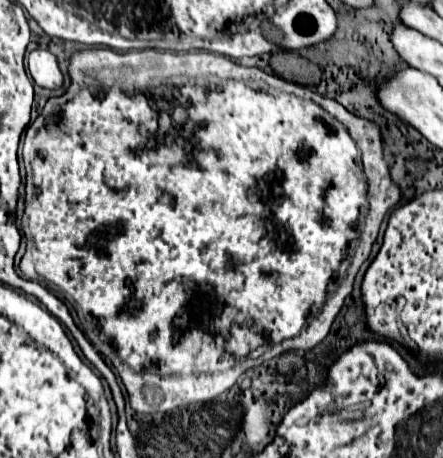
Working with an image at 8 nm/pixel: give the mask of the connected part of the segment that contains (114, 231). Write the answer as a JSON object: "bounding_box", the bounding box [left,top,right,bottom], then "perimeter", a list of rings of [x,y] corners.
{"bounding_box":[19,45,401,414],"perimeter":[[[84,45],[87,46],[85,52],[77,52],[71,56],[69,90],[60,97],[52,97],[45,104],[41,116],[25,131],[22,153],[26,169],[26,195],[21,223],[27,239],[27,247],[21,264],[19,264],[24,277],[28,280],[47,283],[43,285],[53,293],[62,293],[62,299],[70,302],[78,312],[83,326],[81,328],[89,340],[106,342],[99,348],[100,353],[111,360],[114,370],[121,376],[122,383],[129,394],[131,408],[143,414],[171,412],[173,408],[183,406],[183,404],[213,400],[215,396],[229,390],[245,370],[259,366],[263,360],[271,360],[287,350],[315,348],[329,334],[331,324],[343,306],[343,300],[351,294],[355,274],[371,252],[371,246],[377,238],[385,212],[393,208],[401,198],[401,190],[391,180],[389,164],[383,158],[381,128],[371,120],[365,120],[365,118],[359,118],[347,112],[339,102],[323,98],[317,92],[311,92],[309,86],[288,82],[278,76],[273,77],[272,74],[261,69],[258,64],[269,63],[271,54],[254,56],[247,61],[244,58],[233,61],[226,56],[222,56],[222,61],[214,61],[216,58],[209,55],[207,50],[189,50],[189,52],[171,52],[171,50],[157,50],[157,48],[113,50],[107,46]]]}

